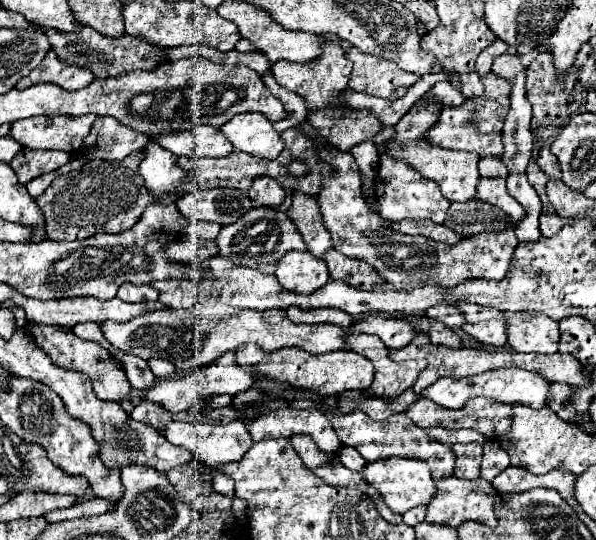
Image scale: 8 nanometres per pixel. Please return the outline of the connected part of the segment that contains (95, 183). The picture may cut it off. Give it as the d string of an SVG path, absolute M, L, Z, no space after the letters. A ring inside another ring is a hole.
M137 150L137 154L129 154L121 162L91 160L81 170L63 174L61 178L53 180L45 194L37 198L37 204L45 216L47 238L61 242L89 238L99 232L119 234L123 230L129 230L141 218L145 206L155 202L153 194L149 194L149 190L141 182L141 176L137 174L141 158L145 158L143 150Z

